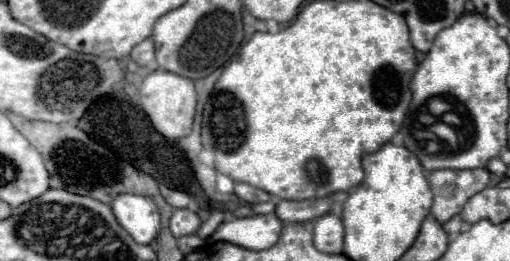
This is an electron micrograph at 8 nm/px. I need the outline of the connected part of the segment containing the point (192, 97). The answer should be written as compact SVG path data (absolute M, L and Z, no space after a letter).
M155 70L141 84L141 108L149 116L155 130L159 134L163 134L167 140L179 140L179 138L185 138L187 134L191 134L195 106L197 106L197 94L195 94L193 80L175 76L173 72Z

